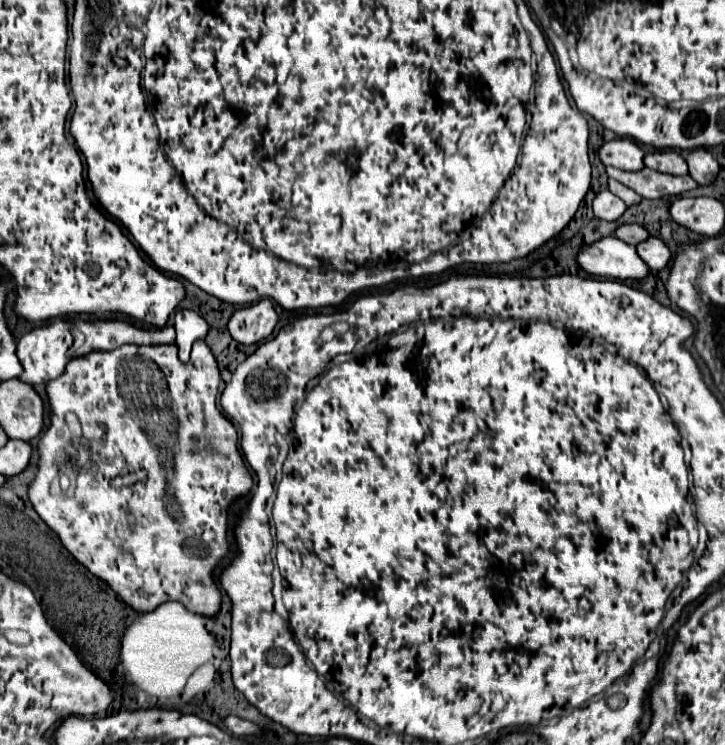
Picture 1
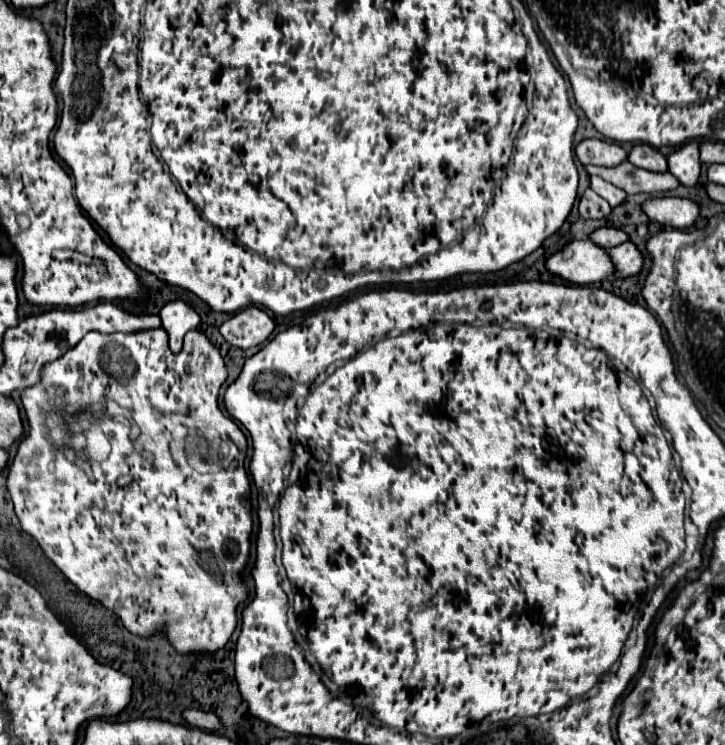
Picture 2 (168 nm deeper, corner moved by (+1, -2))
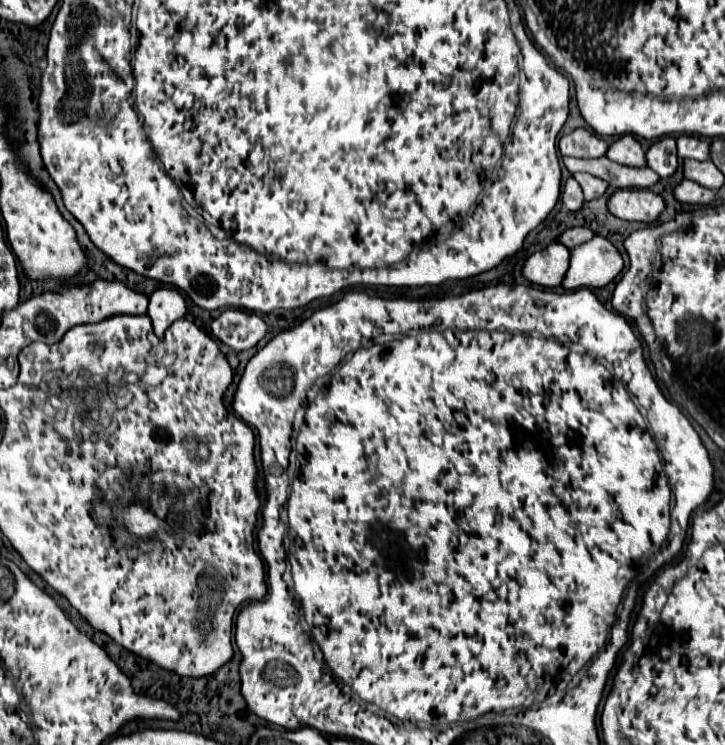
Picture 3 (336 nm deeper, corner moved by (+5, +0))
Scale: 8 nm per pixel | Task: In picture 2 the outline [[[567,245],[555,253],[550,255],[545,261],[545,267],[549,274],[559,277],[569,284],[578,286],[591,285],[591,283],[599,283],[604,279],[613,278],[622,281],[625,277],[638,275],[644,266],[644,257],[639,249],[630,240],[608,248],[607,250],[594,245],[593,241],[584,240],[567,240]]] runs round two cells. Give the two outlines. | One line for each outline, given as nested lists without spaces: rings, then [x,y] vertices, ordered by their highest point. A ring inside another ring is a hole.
[[[588,238],[566,242],[565,247],[561,245],[559,250],[546,259],[545,267],[549,274],[578,286],[613,278],[614,265],[605,249],[594,245]]]
[[[630,240],[608,248],[607,256],[614,265],[613,279],[622,281],[625,277],[638,275],[644,266],[644,257]]]

